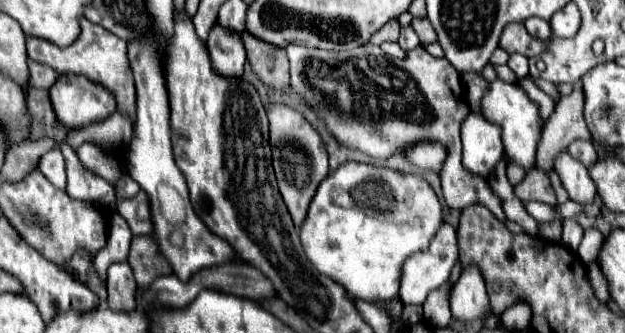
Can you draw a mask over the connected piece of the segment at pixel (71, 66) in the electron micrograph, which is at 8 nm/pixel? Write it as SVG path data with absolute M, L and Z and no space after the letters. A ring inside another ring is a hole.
M81 19L81 29L83 29L81 37L65 49L39 37L27 37L27 53L33 61L53 67L59 75L69 71L85 75L89 81L97 81L99 85L105 85L109 91L113 91L113 97L117 101L117 111L127 115L135 125L135 81L127 59L127 43L121 41L119 37L113 37L113 33L109 33L107 29L101 29L101 25L89 23L87 19Z

